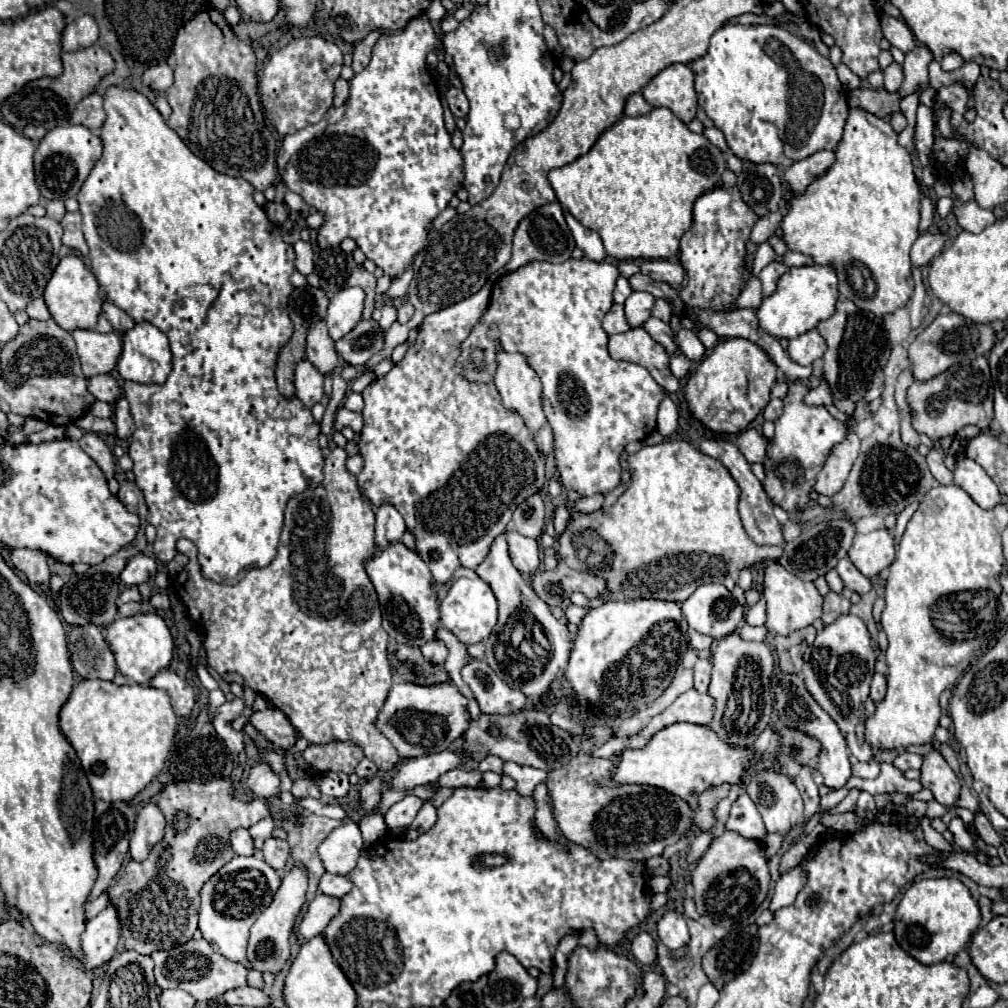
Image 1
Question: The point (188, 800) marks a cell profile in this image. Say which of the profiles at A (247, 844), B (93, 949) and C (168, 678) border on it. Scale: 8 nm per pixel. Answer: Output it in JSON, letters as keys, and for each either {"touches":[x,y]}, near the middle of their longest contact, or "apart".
{"A":{"touches":[230,836]},"B":{"touches":[119,922]},"C":"apart"}

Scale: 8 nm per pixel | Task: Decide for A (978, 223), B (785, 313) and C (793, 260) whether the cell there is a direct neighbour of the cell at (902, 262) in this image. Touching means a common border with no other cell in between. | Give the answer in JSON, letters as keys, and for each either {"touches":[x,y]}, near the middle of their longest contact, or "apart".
{"A":"apart","B":{"touches":[836,275]},"C":{"touches":[804,253]}}

